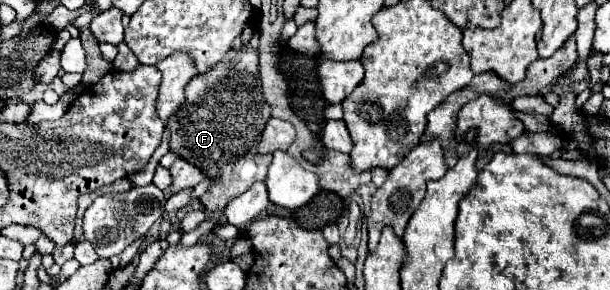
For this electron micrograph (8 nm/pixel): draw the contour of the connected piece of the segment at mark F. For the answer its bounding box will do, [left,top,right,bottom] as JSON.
[167,46,271,212]

